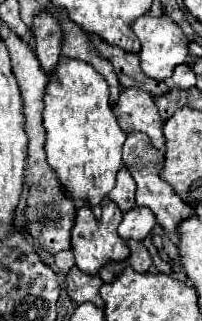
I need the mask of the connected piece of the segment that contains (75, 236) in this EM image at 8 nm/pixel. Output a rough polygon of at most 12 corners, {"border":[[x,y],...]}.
{"border":[[102,200],[96,218],[84,204],[72,228],[76,266],[98,274],[130,254],[116,232],[122,210]]}

